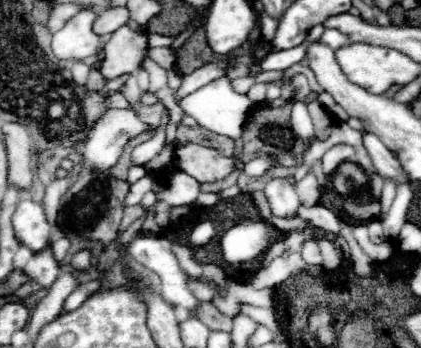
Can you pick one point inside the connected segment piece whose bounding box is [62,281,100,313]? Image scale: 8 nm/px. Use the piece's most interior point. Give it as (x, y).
(77, 297)

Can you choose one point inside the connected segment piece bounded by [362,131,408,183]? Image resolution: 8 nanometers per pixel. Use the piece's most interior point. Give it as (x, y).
(388, 166)

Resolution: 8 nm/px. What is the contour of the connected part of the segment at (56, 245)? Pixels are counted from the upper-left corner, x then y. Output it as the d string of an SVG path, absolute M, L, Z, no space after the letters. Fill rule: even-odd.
M58 239L58 241L52 241L52 243L50 243L50 251L52 251L52 255L56 257L56 261L60 261L60 263L62 263L62 259L66 257L68 247L70 247L70 241L68 241L68 239Z

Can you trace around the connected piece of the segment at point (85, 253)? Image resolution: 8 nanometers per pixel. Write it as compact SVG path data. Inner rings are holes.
M82 249L82 251L78 251L76 255L74 255L74 259L72 259L72 267L76 269L76 271L88 271L90 269L90 251L88 249Z

